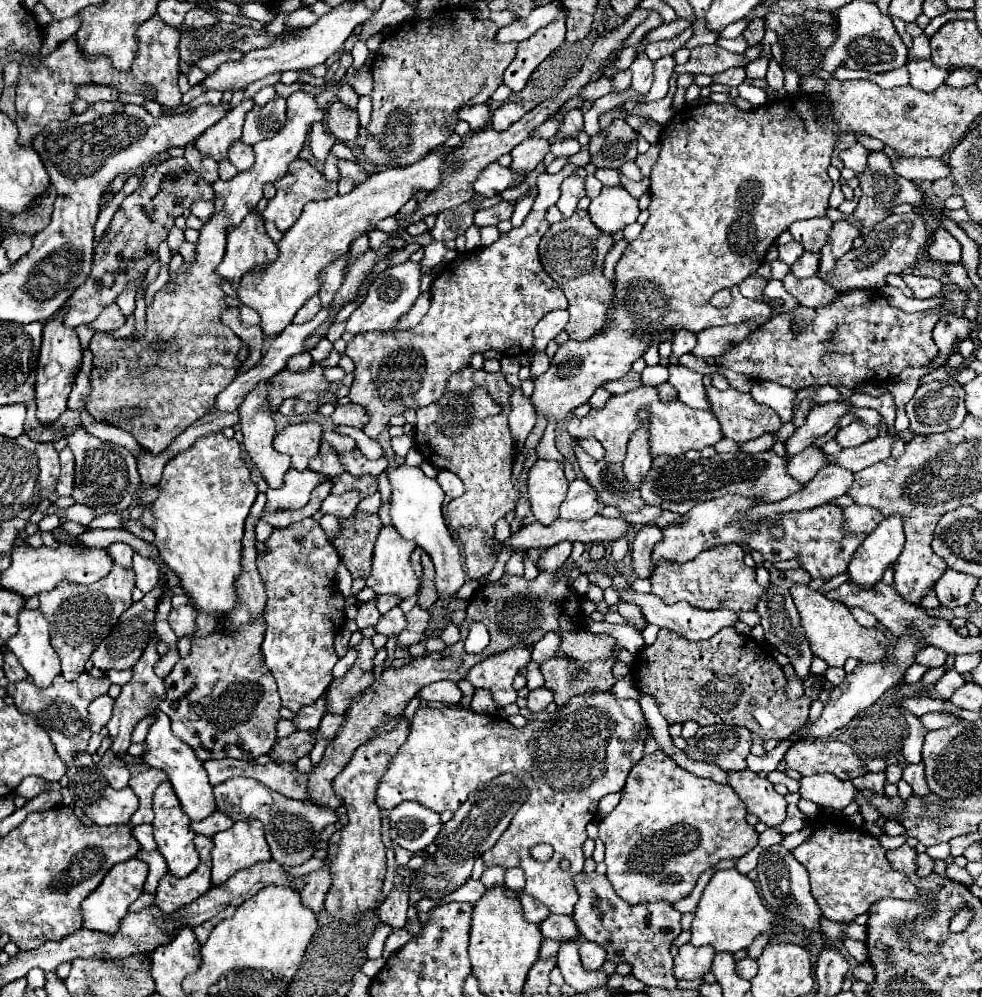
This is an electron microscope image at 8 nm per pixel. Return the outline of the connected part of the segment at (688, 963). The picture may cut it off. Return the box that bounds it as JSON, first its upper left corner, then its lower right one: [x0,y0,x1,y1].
[674,943,716,981]

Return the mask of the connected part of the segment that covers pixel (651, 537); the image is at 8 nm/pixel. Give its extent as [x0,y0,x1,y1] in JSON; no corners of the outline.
[630,525,662,579]

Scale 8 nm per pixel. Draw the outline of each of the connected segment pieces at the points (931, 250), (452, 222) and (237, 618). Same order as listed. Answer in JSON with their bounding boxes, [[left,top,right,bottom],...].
[[928,229,962,263],[430,194,484,241],[218,467,268,633]]

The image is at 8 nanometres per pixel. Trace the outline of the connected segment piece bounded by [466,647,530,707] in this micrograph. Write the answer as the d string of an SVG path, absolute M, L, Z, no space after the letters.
M514 647L512 651L502 651L500 655L492 655L480 661L476 667L472 667L466 679L476 689L488 689L498 707L506 707L518 697L512 681L518 675L518 669L528 665L528 661L530 647Z

